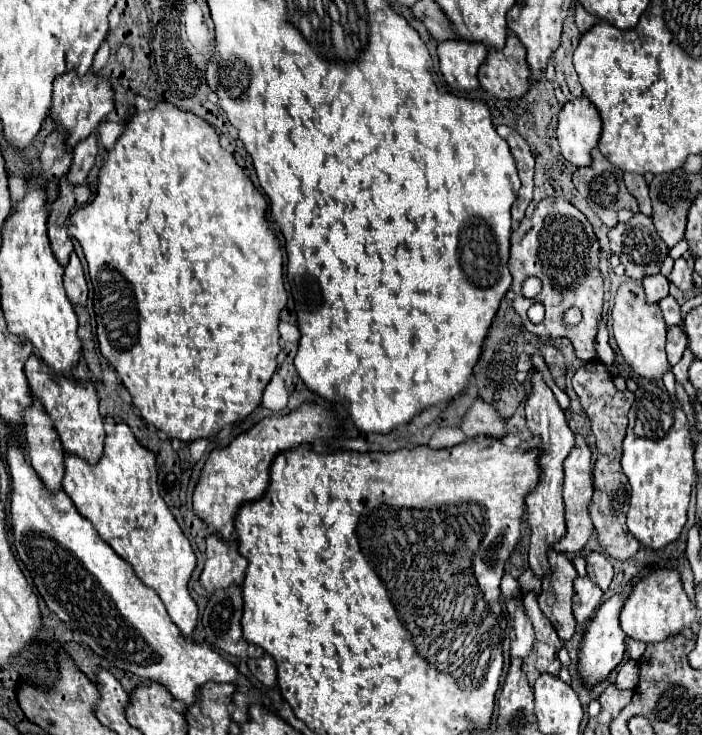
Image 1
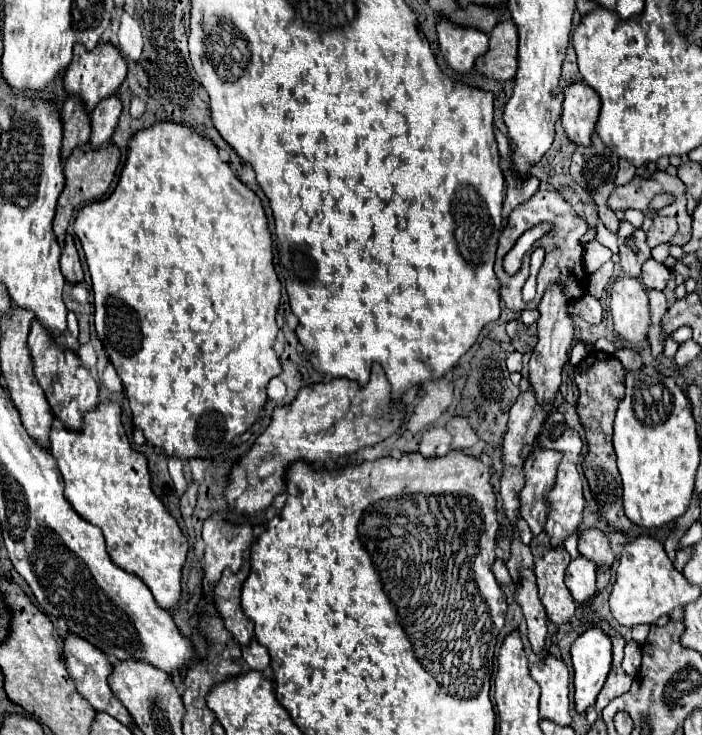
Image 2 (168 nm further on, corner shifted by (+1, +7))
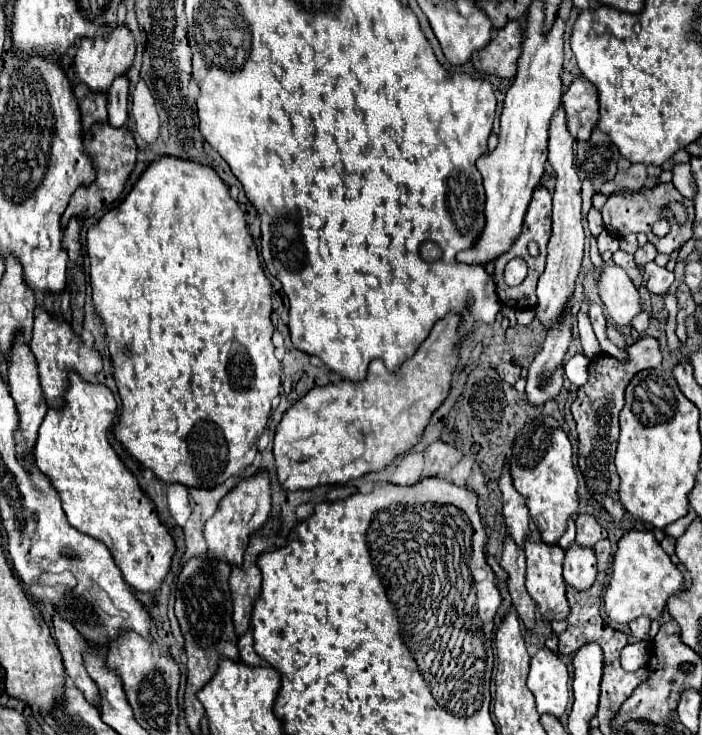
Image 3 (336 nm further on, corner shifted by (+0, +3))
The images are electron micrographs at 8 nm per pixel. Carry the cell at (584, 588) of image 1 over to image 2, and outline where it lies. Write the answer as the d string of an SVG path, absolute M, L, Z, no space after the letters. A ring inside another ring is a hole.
M584 556L572 558L566 568L566 586L578 604L596 592L596 564Z

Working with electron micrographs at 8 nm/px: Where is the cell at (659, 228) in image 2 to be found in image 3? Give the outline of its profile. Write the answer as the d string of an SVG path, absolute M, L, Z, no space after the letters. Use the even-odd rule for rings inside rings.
M647 242L645 246L639 246L639 248L637 248L637 252L635 252L635 262L637 262L639 266L645 266L647 262L653 262L655 256L657 256L655 246L653 246L651 242Z

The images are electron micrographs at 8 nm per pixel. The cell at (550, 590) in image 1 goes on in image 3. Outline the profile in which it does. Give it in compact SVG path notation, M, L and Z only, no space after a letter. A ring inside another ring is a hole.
M533 530L525 540L525 556L527 556L527 592L537 602L539 612L547 620L565 620L569 614L569 602L565 596L565 580L561 574L565 550L557 544L545 544L541 534Z

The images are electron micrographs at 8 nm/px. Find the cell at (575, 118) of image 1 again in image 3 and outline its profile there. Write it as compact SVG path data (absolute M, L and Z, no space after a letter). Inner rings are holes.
M575 78L563 94L563 110L571 136L575 140L587 140L599 120L595 86L585 78Z

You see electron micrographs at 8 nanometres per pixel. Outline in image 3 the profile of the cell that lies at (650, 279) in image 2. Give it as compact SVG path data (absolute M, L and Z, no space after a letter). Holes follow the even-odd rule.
M655 262L645 264L645 276L647 276L645 288L651 294L665 294L669 290L669 286L673 284L673 272L669 272L667 268L657 266Z

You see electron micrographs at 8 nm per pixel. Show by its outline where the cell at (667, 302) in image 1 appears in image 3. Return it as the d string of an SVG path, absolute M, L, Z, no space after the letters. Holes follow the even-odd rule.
M643 310L637 318L635 318L635 322L633 322L633 328L643 336L645 334L645 330L649 328L649 324L651 324L651 320L653 320L653 316L651 316L651 312L649 310Z

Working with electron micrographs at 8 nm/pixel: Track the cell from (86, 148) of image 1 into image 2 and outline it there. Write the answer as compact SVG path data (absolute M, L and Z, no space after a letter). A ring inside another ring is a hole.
M112 94L110 98L102 100L94 112L92 112L92 136L90 136L90 144L94 148L100 148L104 142L108 144L112 138L112 132L116 130L118 118L122 112L122 102L118 98L118 94Z

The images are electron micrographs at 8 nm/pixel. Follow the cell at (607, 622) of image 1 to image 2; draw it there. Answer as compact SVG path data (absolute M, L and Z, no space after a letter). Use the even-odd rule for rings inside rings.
M588 626L572 644L574 664L574 700L576 712L584 714L594 706L612 664L612 642L594 626Z

